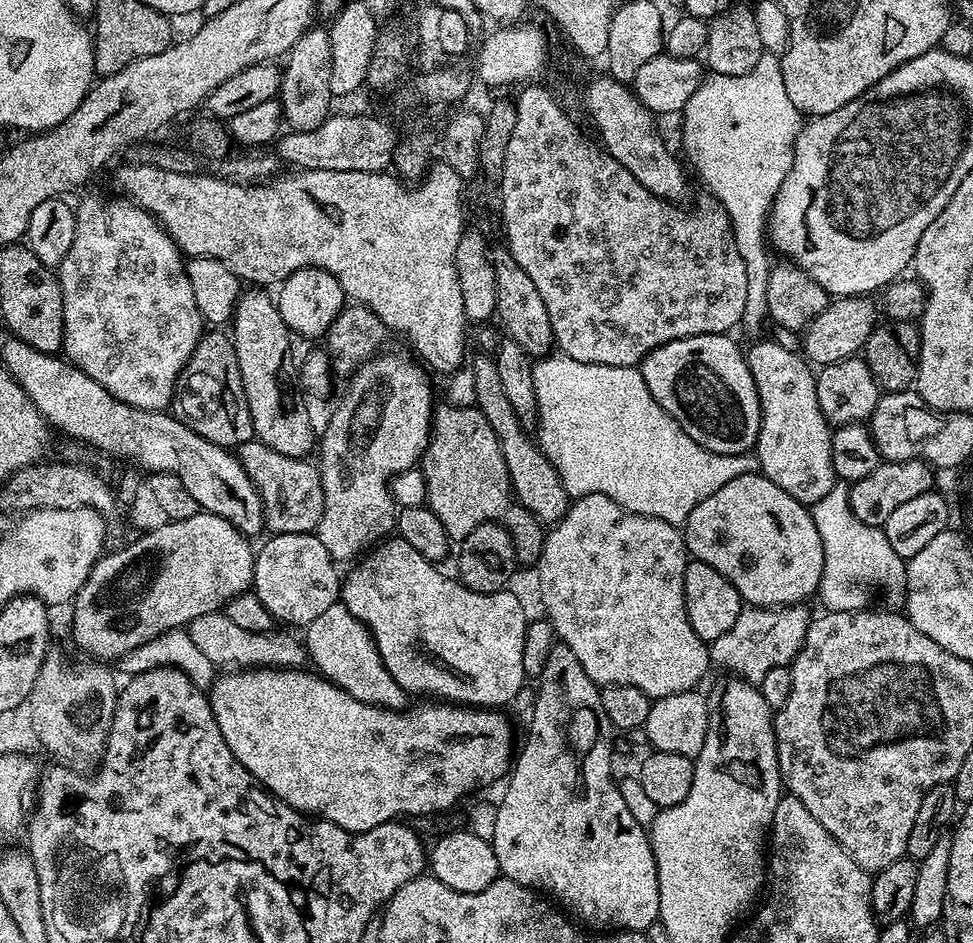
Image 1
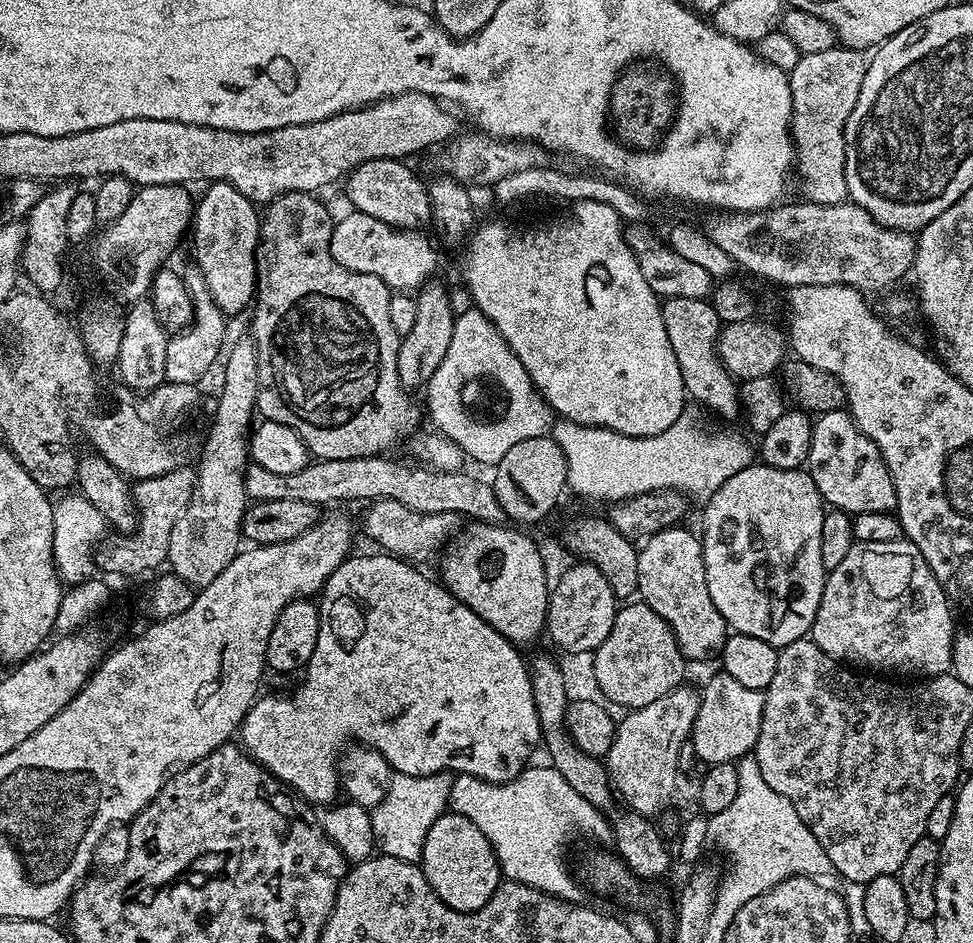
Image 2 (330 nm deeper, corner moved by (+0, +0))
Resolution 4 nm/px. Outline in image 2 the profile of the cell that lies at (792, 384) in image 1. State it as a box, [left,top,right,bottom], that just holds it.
[660,296,740,416]

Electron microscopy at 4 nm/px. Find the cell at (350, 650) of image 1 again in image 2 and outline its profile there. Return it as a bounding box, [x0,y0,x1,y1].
[371,775,453,863]

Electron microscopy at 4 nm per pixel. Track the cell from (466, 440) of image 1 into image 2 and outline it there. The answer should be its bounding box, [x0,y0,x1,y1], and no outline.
[251,192,422,461]

